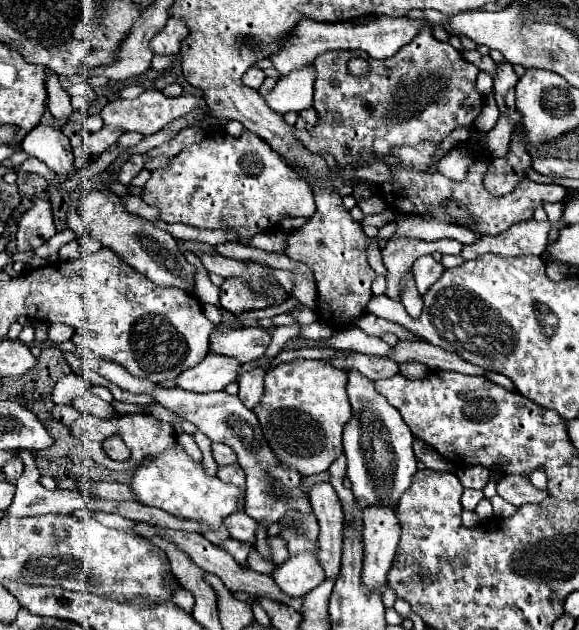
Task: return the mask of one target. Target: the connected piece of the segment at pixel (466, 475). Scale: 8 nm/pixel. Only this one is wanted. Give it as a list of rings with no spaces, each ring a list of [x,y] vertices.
[[[470,466],[470,468],[460,468],[456,472],[458,480],[462,482],[464,488],[476,488],[476,490],[482,490],[488,482],[488,476],[490,472],[486,468],[480,468],[480,466]]]

